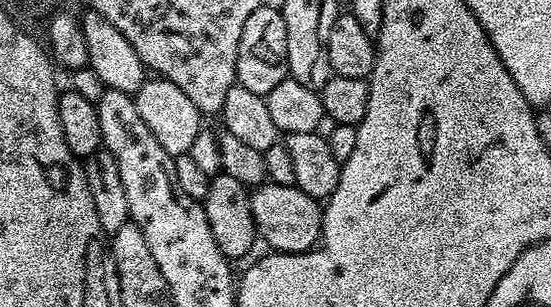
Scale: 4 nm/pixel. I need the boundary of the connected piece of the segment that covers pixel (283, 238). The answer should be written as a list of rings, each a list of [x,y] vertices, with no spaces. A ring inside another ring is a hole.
[[[272,181],[250,190],[253,223],[260,242],[277,253],[307,253],[320,244],[323,235],[323,205],[295,185],[278,185]]]

